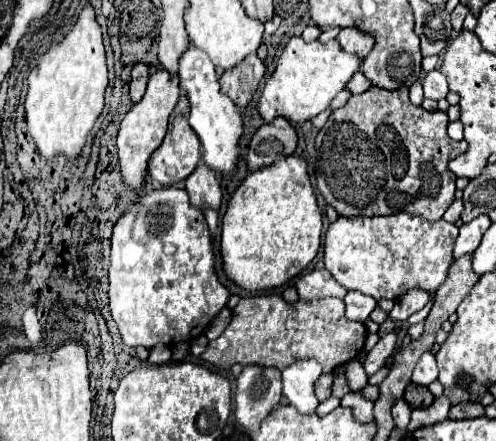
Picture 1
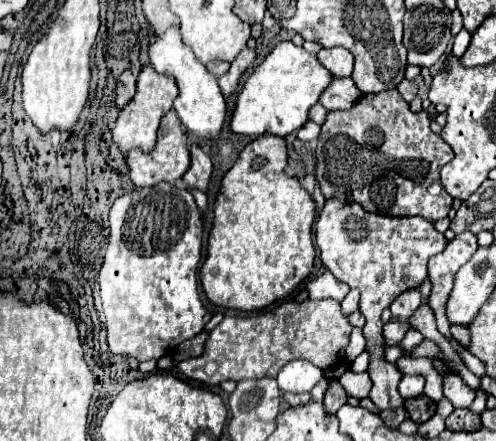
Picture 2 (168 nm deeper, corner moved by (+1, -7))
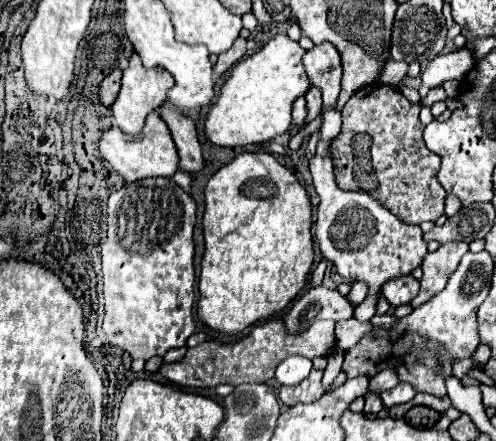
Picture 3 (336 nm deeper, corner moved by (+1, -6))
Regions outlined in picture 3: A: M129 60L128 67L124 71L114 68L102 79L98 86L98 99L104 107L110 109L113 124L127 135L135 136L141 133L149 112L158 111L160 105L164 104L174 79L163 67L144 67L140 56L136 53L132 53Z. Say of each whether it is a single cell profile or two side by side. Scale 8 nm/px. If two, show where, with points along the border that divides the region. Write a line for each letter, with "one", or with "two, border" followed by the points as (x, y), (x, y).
A: two, border (122, 71), (120, 88), (110, 108)

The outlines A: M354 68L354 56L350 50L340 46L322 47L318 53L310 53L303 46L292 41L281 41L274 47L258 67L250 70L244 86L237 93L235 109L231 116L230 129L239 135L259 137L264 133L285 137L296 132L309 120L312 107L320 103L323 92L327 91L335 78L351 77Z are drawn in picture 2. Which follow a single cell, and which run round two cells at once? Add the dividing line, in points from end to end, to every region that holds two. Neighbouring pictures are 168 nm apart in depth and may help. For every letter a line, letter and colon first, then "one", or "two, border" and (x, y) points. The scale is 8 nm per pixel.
A: two, border (317, 53), (318, 61), (335, 77)

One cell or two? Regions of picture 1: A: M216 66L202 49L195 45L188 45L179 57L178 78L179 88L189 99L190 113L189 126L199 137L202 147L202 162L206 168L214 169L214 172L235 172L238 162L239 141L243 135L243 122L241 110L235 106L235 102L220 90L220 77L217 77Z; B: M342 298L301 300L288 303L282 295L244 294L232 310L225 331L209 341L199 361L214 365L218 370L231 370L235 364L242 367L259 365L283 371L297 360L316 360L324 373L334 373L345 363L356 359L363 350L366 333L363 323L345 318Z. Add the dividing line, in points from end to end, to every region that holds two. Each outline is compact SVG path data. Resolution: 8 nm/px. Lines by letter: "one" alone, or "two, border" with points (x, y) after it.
A: one
B: one

